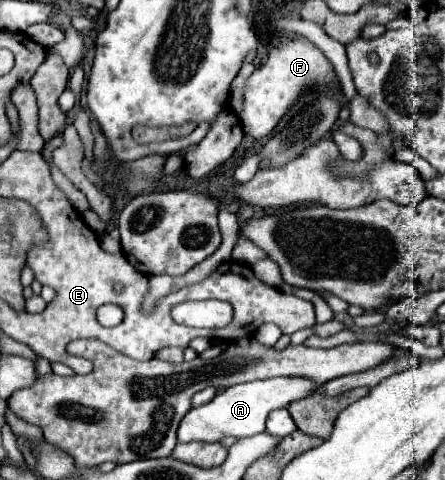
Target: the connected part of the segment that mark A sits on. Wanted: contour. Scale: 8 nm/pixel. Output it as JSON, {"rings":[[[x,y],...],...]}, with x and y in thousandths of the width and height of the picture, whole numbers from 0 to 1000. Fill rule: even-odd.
{"rings":[[[600,788],[555,800],[528,800],[519,808],[492,813],[483,829],[447,850],[429,850],[402,883],[398,917],[402,921],[492,921],[506,908],[551,913],[573,908],[596,896],[596,871],[609,854],[640,850],[663,833],[690,829],[712,813],[712,796],[699,788]]]}

